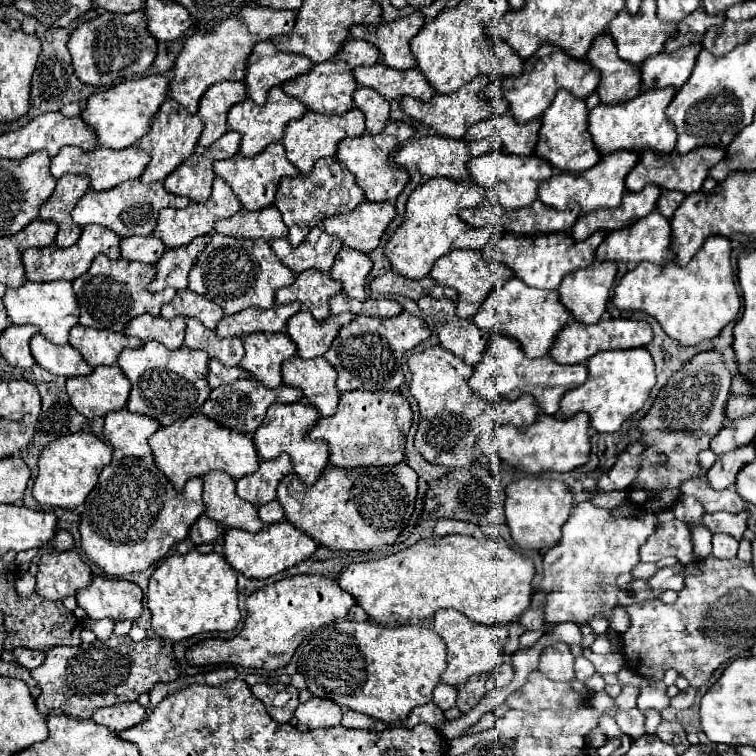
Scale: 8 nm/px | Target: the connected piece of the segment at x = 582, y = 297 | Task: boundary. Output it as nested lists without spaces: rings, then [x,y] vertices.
[[[593,263],[565,275],[559,285],[561,305],[575,317],[575,321],[597,323],[609,301],[615,273],[615,263]]]

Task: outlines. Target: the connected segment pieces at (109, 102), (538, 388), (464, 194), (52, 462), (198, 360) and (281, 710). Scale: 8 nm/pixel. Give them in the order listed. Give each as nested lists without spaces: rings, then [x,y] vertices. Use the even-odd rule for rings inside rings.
[[[149,75],[149,77],[125,81],[121,85],[105,89],[105,91],[97,91],[87,99],[87,105],[81,113],[81,119],[89,127],[95,129],[99,145],[103,145],[107,149],[115,149],[115,151],[123,149],[123,147],[129,147],[129,145],[137,143],[137,139],[141,139],[147,133],[151,115],[165,101],[167,85],[169,85],[167,77]]]
[[[491,335],[483,359],[473,367],[473,375],[471,375],[471,379],[469,379],[469,387],[473,389],[475,395],[479,395],[479,397],[483,397],[483,399],[487,399],[487,401],[499,401],[499,399],[515,401],[515,399],[521,397],[521,395],[533,395],[533,397],[535,397],[535,403],[541,407],[543,413],[555,415],[555,413],[559,411],[559,401],[561,401],[561,397],[563,397],[569,389],[575,389],[577,385],[585,383],[585,379],[587,379],[587,367],[585,367],[585,365],[557,365],[551,357],[527,359],[517,341],[513,341],[511,337],[505,337],[505,335]]]
[[[439,177],[439,179],[429,179],[419,183],[407,199],[407,209],[401,225],[385,245],[385,257],[389,259],[393,271],[397,271],[407,279],[423,279],[431,271],[433,263],[445,253],[451,253],[453,249],[481,251],[495,233],[503,234],[502,228],[493,226],[493,231],[491,227],[473,229],[459,219],[461,209],[477,207],[477,203],[481,203],[483,197],[485,197],[485,191],[479,185],[469,181],[457,183],[453,179]]]
[[[71,433],[49,443],[39,455],[33,497],[43,509],[77,509],[97,485],[99,471],[111,463],[111,449],[91,433]]]
[[[147,341],[141,345],[141,349],[121,351],[117,365],[127,375],[127,379],[131,379],[131,395],[127,401],[127,409],[131,413],[147,415],[159,425],[171,425],[179,419],[187,419],[193,413],[199,413],[201,405],[211,393],[205,381],[207,361],[209,357],[205,351],[195,351],[187,347],[171,351],[157,341]]]
[[[259,683],[259,685],[251,687],[251,691],[253,691],[253,695],[257,699],[263,701],[267,713],[277,723],[289,723],[289,719],[293,717],[295,707],[299,703],[297,689],[293,685],[285,685],[285,683],[267,685],[267,683]]]

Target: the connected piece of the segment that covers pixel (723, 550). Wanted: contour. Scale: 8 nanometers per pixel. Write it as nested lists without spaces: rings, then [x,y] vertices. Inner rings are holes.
[[[715,533],[713,535],[713,555],[717,559],[737,557],[737,547],[739,547],[739,543],[731,535],[725,535],[725,533]]]

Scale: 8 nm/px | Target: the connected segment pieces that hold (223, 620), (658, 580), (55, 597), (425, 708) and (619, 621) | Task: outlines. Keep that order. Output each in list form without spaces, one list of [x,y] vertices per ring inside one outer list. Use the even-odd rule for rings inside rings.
[[[189,551],[187,555],[173,553],[167,557],[151,575],[149,579],[149,591],[147,591],[147,605],[151,611],[151,625],[153,631],[161,639],[171,639],[181,641],[187,637],[193,637],[197,633],[207,633],[207,631],[233,631],[239,621],[239,609],[237,609],[237,573],[229,563],[225,561],[223,555],[217,553],[199,553],[199,551]]]
[[[675,563],[671,567],[663,567],[655,577],[649,579],[649,585],[655,593],[655,597],[659,597],[663,591],[673,589],[673,591],[681,591],[683,587],[683,577],[685,577],[685,565]]]
[[[77,551],[45,553],[39,561],[35,591],[49,601],[63,601],[87,587],[91,579],[91,569],[83,563]]]
[[[427,703],[427,705],[421,705],[421,707],[415,707],[409,717],[405,719],[405,725],[407,727],[415,727],[419,723],[429,723],[429,725],[441,725],[445,721],[443,717],[443,711],[437,709],[435,703]]]
[[[617,607],[617,609],[613,611],[611,619],[609,619],[609,625],[611,625],[611,629],[615,629],[615,631],[625,631],[625,629],[627,629],[627,625],[629,625],[629,621],[627,621],[627,619],[629,619],[629,617],[627,617],[625,609]]]

